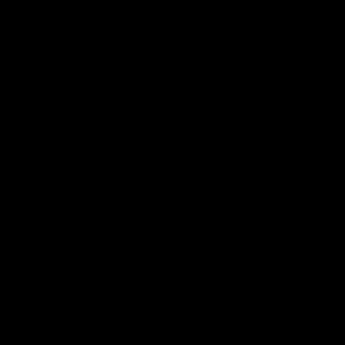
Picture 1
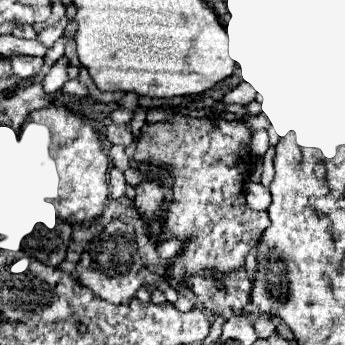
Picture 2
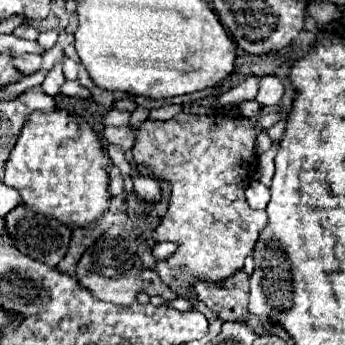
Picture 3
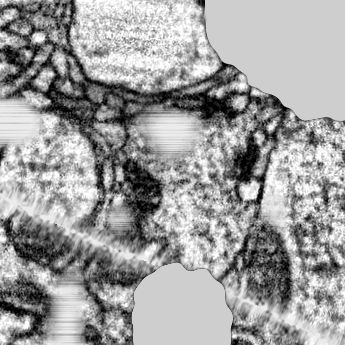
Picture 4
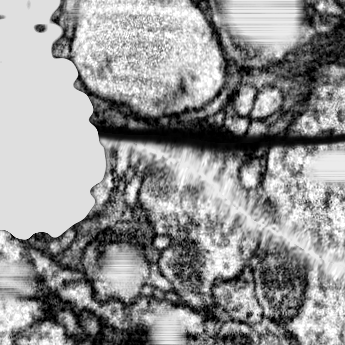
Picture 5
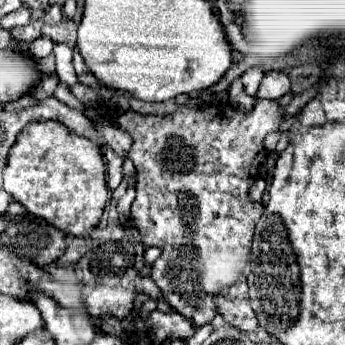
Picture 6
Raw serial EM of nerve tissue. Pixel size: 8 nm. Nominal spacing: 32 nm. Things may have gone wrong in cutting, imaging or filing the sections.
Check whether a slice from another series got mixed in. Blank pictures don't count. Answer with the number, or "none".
none

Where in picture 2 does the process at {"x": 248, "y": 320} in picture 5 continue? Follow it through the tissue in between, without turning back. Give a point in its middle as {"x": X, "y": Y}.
{"x": 228, "y": 296}

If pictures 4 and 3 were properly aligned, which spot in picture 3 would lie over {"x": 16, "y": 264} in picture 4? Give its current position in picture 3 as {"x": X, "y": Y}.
{"x": 8, "y": 260}

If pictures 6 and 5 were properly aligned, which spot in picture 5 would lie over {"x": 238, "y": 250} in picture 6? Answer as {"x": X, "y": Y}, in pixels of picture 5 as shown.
{"x": 245, "y": 243}

